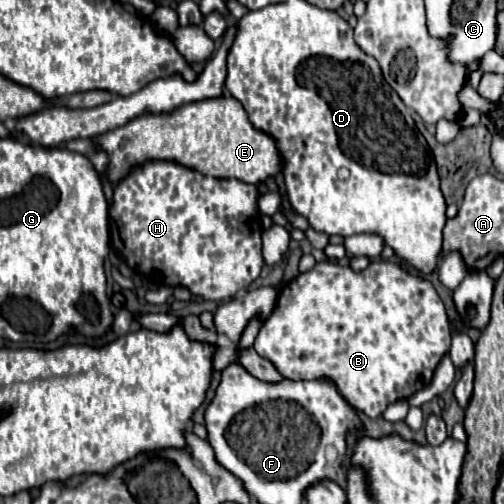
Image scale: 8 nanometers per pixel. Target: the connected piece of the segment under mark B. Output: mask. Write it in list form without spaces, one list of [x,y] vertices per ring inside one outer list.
[[[383,260],[371,262],[363,272],[319,262],[313,270],[299,274],[279,290],[277,304],[259,328],[253,348],[285,378],[331,378],[353,408],[369,418],[377,418],[389,404],[409,398],[431,382],[437,364],[451,348],[451,330],[441,298],[431,282],[421,276],[409,274],[401,266]]]

